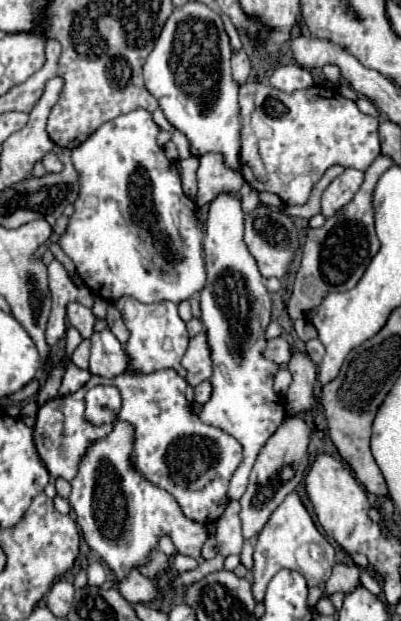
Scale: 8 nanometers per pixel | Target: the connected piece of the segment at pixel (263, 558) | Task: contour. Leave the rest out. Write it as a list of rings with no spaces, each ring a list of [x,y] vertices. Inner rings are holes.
[[[292,492],[284,498],[284,502],[274,510],[274,514],[270,516],[270,520],[266,522],[266,526],[260,530],[258,538],[256,538],[256,546],[254,546],[254,568],[252,568],[252,574],[254,574],[254,582],[252,582],[252,592],[254,592],[254,598],[258,602],[264,600],[264,592],[266,592],[266,586],[270,582],[270,578],[282,570],[282,568],[290,568],[290,570],[298,570],[302,572],[300,564],[298,564],[298,550],[302,550],[302,546],[308,546],[308,544],[316,544],[318,548],[324,550],[324,556],[326,556],[326,568],[324,568],[324,574],[322,576],[306,576],[308,580],[308,586],[320,586],[322,582],[326,582],[326,578],[330,576],[330,568],[332,568],[332,560],[334,560],[334,548],[332,544],[318,532],[318,528],[314,526],[312,518],[310,518],[310,512],[306,510],[306,506],[302,504],[298,492]]]

